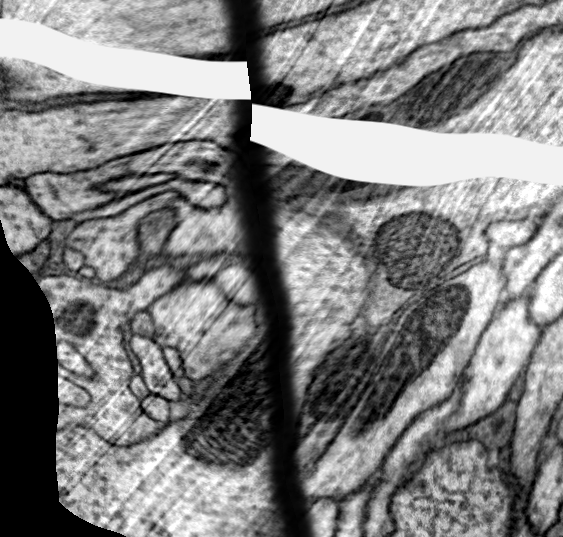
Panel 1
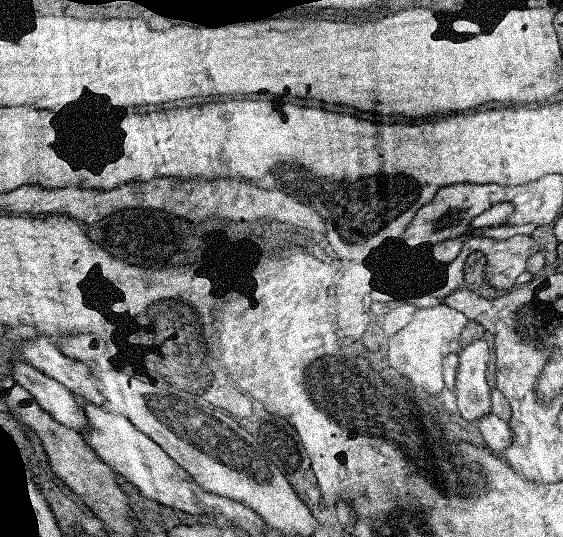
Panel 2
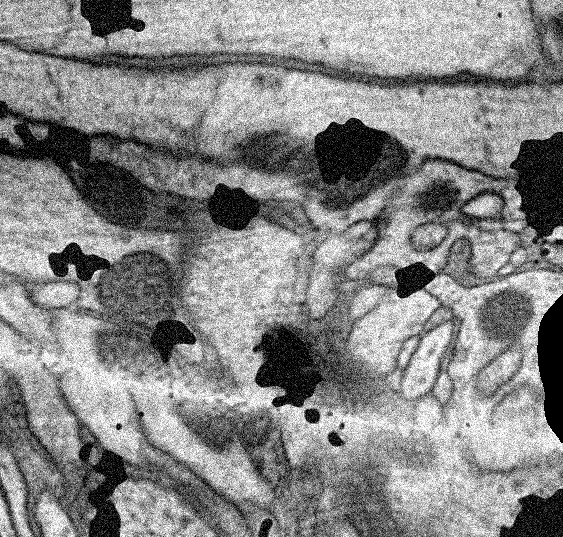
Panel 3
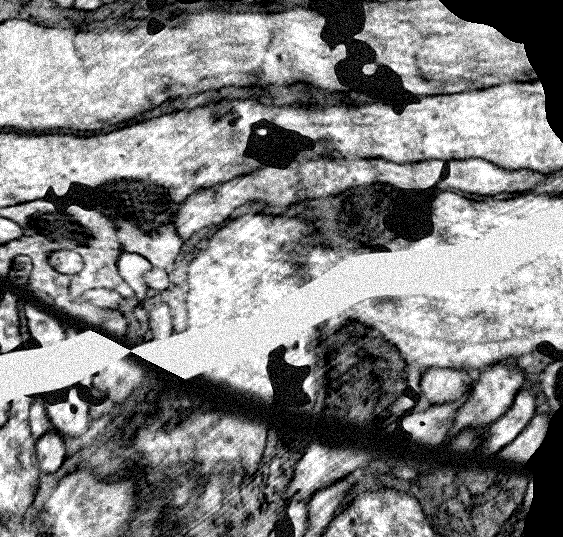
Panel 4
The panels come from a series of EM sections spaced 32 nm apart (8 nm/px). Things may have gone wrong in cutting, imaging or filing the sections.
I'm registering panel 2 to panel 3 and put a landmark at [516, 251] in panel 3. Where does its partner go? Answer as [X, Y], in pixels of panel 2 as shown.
[531, 255]

